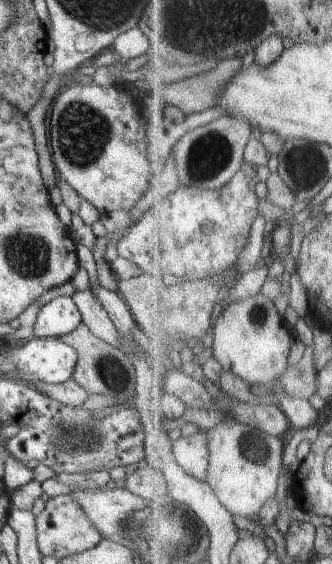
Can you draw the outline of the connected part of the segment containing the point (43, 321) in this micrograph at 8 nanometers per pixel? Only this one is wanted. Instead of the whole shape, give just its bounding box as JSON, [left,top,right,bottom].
[33,297,82,338]

